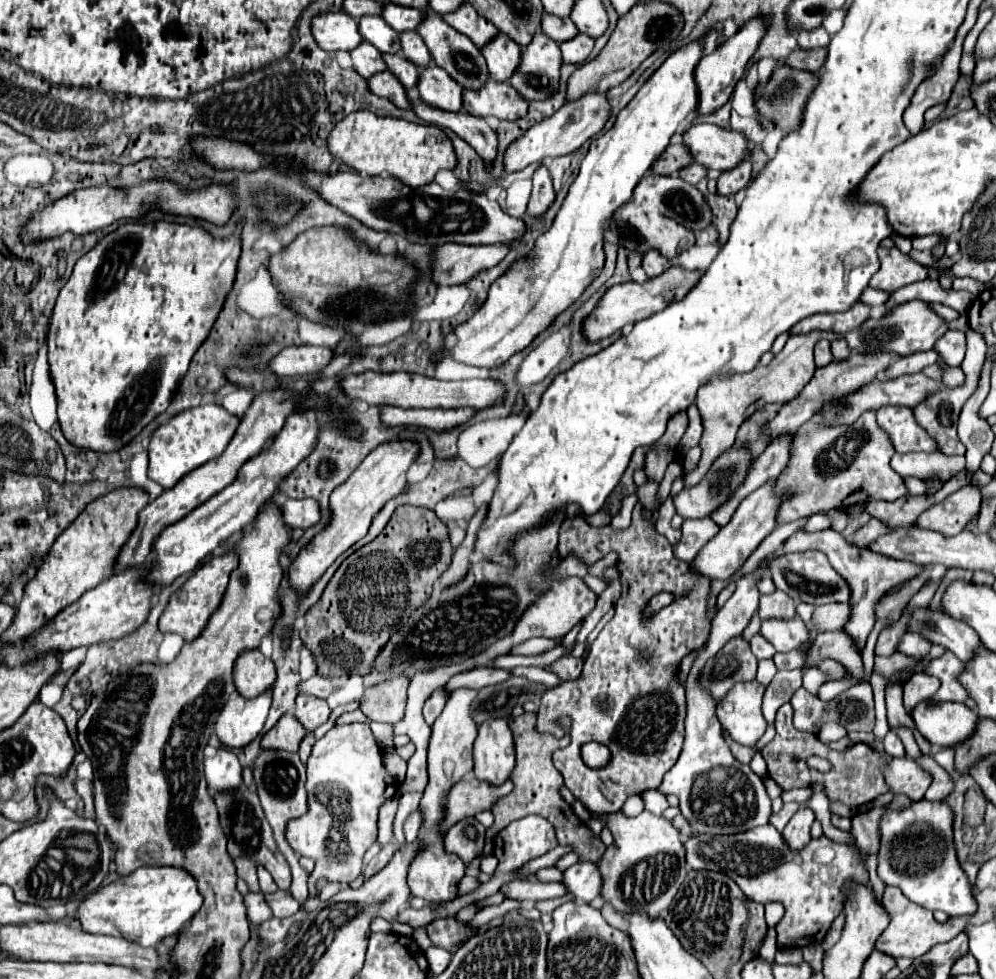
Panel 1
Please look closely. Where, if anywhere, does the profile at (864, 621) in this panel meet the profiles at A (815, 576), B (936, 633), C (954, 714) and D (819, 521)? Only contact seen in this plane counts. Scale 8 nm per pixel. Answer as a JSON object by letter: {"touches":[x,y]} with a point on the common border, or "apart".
{"A":{"touches":[829,562]},"B":"apart","C":"apart","D":{"touches":[815,531]}}

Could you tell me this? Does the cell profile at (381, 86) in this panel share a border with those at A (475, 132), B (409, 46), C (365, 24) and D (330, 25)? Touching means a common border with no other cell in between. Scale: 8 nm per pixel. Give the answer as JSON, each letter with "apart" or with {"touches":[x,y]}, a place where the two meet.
{"A":{"touches":[408,100]},"B":"apart","C":"apart","D":"apart"}

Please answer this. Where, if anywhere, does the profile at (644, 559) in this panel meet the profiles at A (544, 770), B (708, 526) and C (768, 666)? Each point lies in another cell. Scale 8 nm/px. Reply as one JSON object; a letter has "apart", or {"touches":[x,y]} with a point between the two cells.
{"A":{"touches":[555,766]},"B":{"touches":[677,558]},"C":"apart"}

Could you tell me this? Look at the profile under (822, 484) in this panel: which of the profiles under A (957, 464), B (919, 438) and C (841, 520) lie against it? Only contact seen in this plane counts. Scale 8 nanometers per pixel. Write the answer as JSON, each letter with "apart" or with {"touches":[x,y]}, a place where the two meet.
{"A":{"touches":[893,468]},"B":{"touches":[883,432]},"C":{"touches":[832,509]}}

